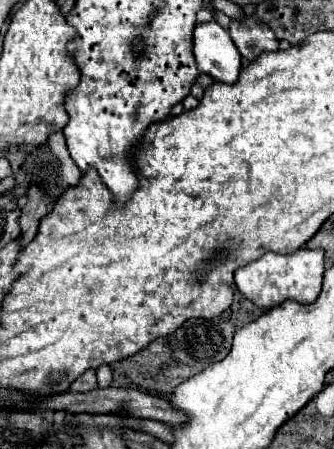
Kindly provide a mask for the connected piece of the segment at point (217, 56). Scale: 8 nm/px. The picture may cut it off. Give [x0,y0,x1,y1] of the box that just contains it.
[193,20,241,84]

